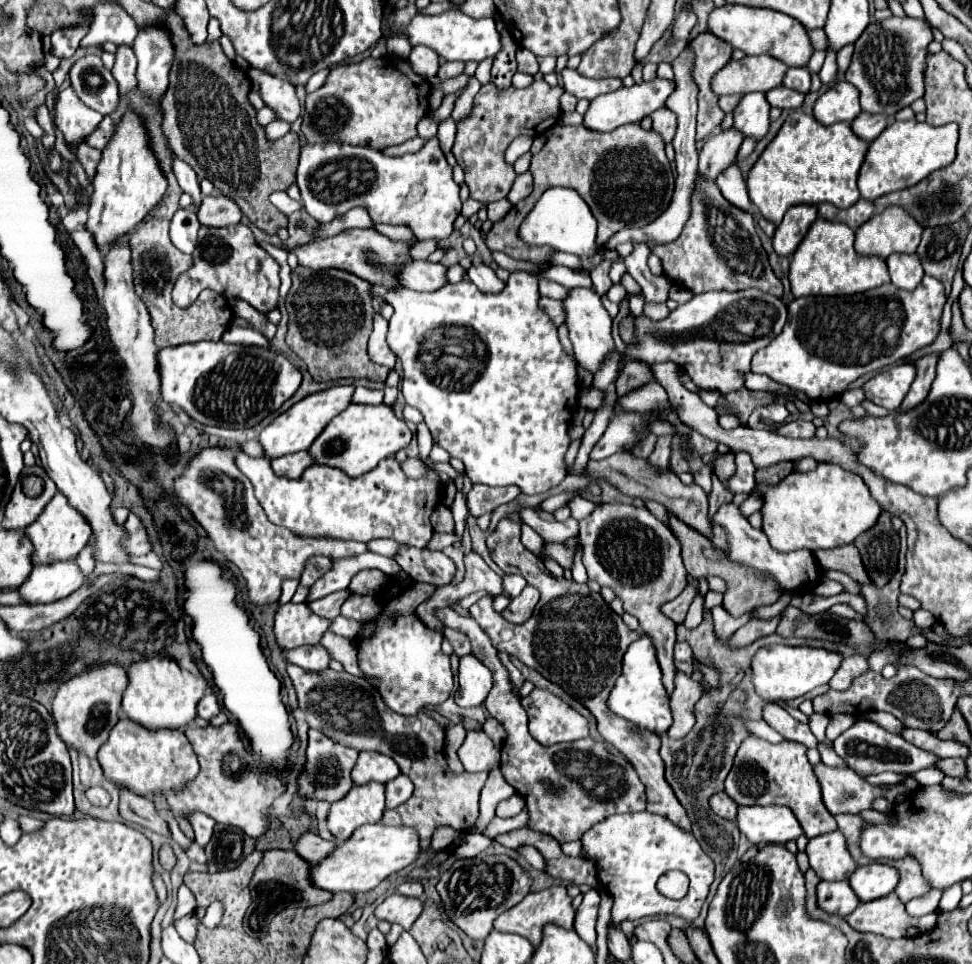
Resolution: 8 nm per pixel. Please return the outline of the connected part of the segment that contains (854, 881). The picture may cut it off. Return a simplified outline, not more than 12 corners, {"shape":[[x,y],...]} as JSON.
{"shape":[[875,862],[857,868],[849,884],[861,902],[891,894],[895,868]]}

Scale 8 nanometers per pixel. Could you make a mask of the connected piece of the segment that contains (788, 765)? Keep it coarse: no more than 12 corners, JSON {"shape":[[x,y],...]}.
{"shape":[[749,734],[725,792],[781,804],[807,838],[837,830],[801,742]]}

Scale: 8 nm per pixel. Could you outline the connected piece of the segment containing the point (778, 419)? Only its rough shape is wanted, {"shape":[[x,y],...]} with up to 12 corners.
{"shape":[[779,404],[759,408],[761,418],[781,424],[791,416]]}

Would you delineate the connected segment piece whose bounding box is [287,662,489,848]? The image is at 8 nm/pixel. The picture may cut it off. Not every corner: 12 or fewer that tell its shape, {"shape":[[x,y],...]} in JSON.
{"shape":[[287,662],[309,728],[415,784],[383,824],[469,828],[489,772],[453,774],[443,728],[347,672]]}

